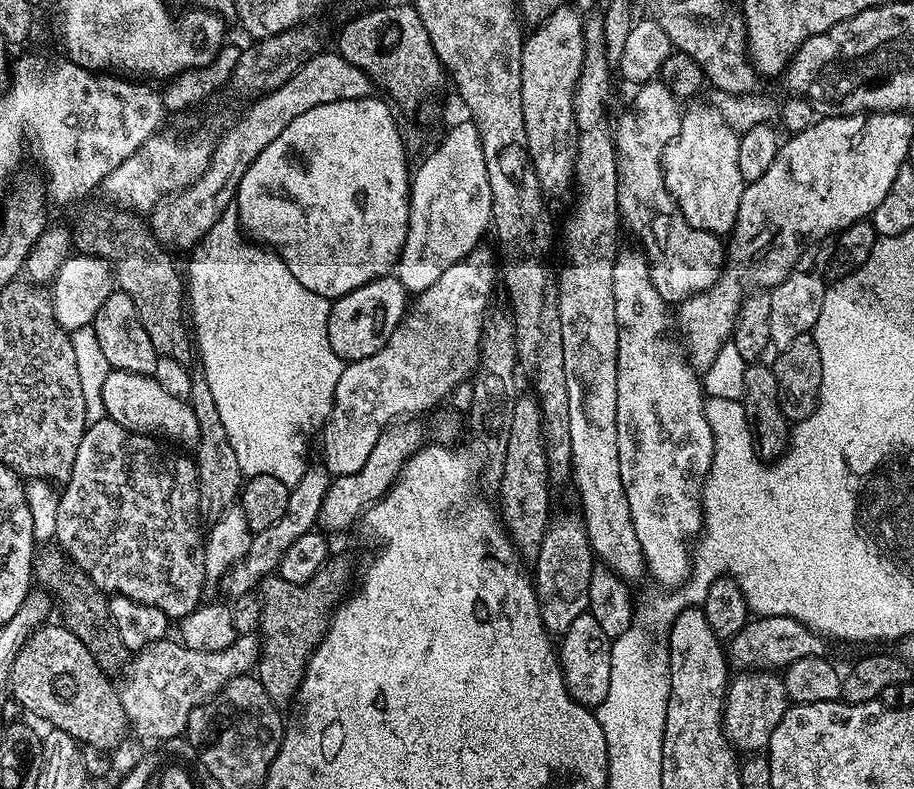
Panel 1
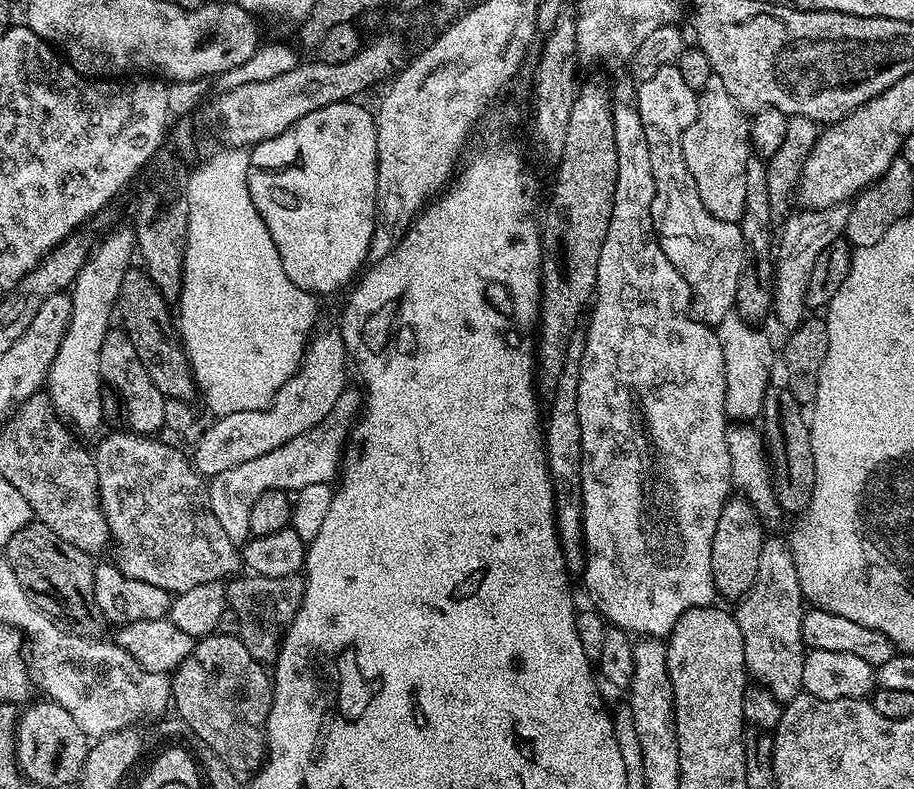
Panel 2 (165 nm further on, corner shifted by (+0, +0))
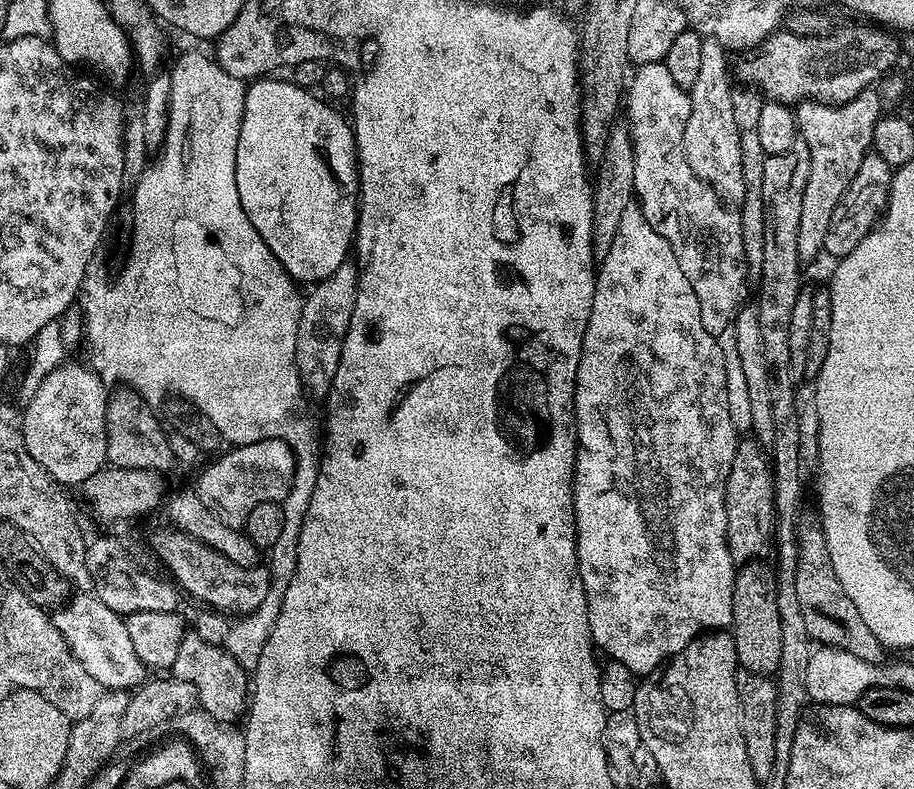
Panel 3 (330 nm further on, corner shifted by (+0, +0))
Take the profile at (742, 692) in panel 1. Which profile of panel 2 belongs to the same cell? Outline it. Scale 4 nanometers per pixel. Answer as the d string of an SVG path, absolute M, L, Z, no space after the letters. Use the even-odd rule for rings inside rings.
M769 535L762 546L762 554L758 557L758 578L754 578L754 586L744 595L743 600L735 605L734 615L738 622L738 630L742 630L742 642L746 654L746 666L749 677L757 685L764 687L779 702L793 700L804 691L802 686L802 666L806 649L802 638L802 618L806 611L804 592L800 589L800 579L792 550L787 539Z

